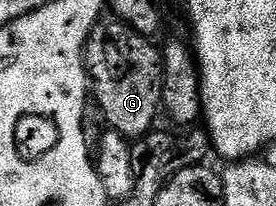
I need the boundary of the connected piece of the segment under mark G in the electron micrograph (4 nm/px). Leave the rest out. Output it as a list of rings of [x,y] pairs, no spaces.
[[[102,19],[91,31],[85,44],[85,72],[89,74],[91,93],[97,99],[99,107],[106,115],[108,128],[115,133],[121,133],[130,139],[140,139],[154,128],[153,120],[157,117],[157,109],[162,108],[161,88],[163,87],[163,53],[153,46],[148,37],[139,35],[116,19]]]

